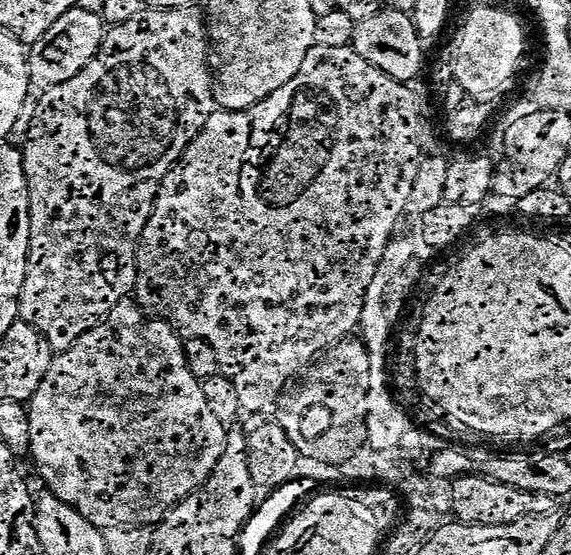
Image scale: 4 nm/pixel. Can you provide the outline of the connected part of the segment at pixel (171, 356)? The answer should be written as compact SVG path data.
M127 299L116 303L116 307L112 307L112 311L103 319L96 327L92 327L84 335L80 335L80 339L76 339L76 343L68 351L57 354L54 362L48 367L48 375L44 375L44 383L40 383L40 387L36 391L36 395L28 403L30 411L30 422L32 423L32 447L30 448L30 457L35 461L44 472L47 473L45 488L50 489L64 503L68 503L68 507L72 507L80 515L84 515L84 519L88 519L88 523L92 523L97 529L124 529L127 527L154 527L158 522L165 519L166 514L182 502L188 495L192 495L199 487L201 487L207 479L212 475L212 471L216 467L216 463L220 463L220 455L224 455L224 447L226 446L227 426L222 424L220 419L216 419L216 415L212 415L212 411L208 407L208 402L204 400L204 391L202 383L196 379L196 375L192 375L192 371L188 371L188 359L184 359L184 341L177 329L170 324L169 321L155 319L153 316L147 315L142 306L133 300Z

